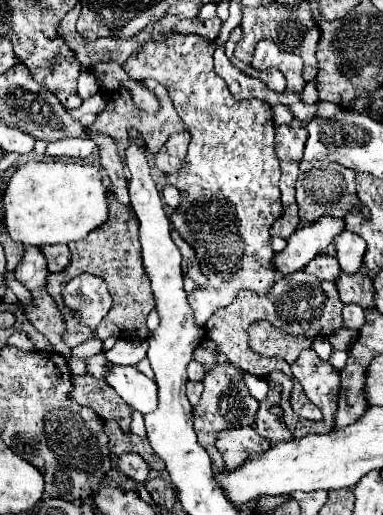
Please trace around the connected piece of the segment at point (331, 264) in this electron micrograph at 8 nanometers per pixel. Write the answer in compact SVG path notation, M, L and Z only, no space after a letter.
M318 254L306 268L304 272L318 276L318 280L336 280L340 274L340 266L336 256L326 256L326 254Z

